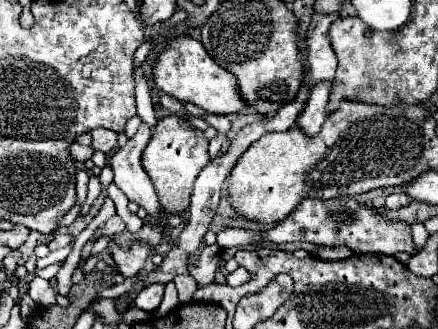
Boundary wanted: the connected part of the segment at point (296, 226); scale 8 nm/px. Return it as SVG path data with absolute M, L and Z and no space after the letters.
M307 198L301 202L283 222L265 230L265 232L251 232L251 230L237 230L225 228L217 234L217 244L221 248L233 246L251 246L261 244L257 238L265 236L267 244L273 242L311 242L319 246L347 246L357 254L387 254L395 256L397 252L415 254L417 248L411 238L409 224L401 220L389 220L385 214L377 212L377 208L357 202L353 198L333 198L333 200L319 200Z

